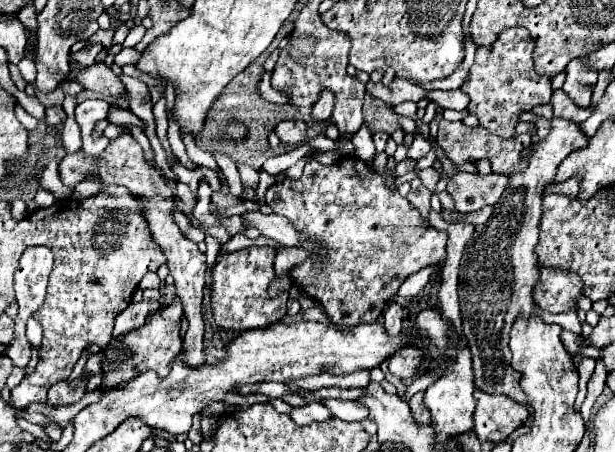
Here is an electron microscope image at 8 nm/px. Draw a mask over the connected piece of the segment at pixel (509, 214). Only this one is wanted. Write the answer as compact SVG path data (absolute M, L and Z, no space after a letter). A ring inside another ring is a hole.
M555 119L551 123L549 137L521 153L521 159L529 159L527 169L509 175L509 187L503 191L493 215L485 225L475 229L467 243L459 271L463 335L473 353L475 387L485 393L503 393L517 403L523 403L523 391L519 389L521 373L511 367L509 331L519 315L529 319L533 311L531 289L539 273L535 245L539 241L539 223L543 215L543 191L555 181L555 171L563 157L587 145L587 137L579 133L579 125Z

